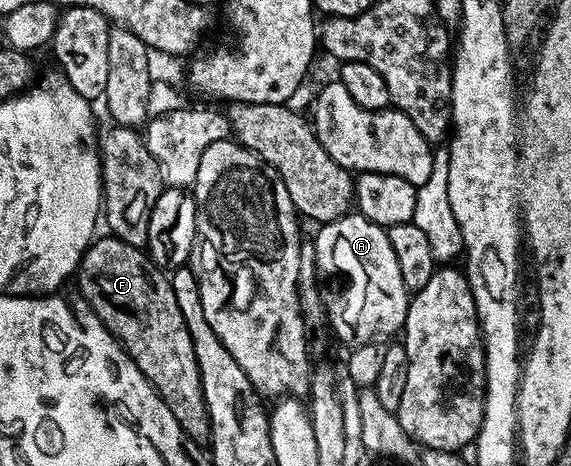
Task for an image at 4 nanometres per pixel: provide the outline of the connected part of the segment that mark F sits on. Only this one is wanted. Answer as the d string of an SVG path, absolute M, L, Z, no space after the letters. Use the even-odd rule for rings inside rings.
M115 236L107 237L97 237L80 262L78 279L80 278L80 292L88 301L85 302L87 309L95 312L98 320L102 320L105 328L122 343L124 351L131 356L134 364L138 364L146 380L152 382L158 396L166 402L185 433L199 444L207 443L212 437L212 429L202 392L198 356L194 356L192 333L182 316L182 308L178 308L178 300L174 300L174 288L169 275L153 264L141 247L126 244Z

